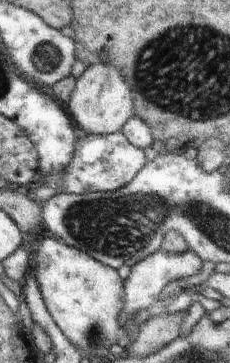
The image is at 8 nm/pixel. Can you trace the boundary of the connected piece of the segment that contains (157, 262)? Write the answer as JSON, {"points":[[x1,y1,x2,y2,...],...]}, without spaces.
{"points":[[190,248,182,254,170,254,170,252,164,252,160,249,158,252,150,254,148,258,138,262,137,265,130,267,130,274,126,278,125,285,125,309,122,310,120,323,124,326,131,314,137,314,140,310,153,306,168,282,198,274,202,264,203,261]]}

